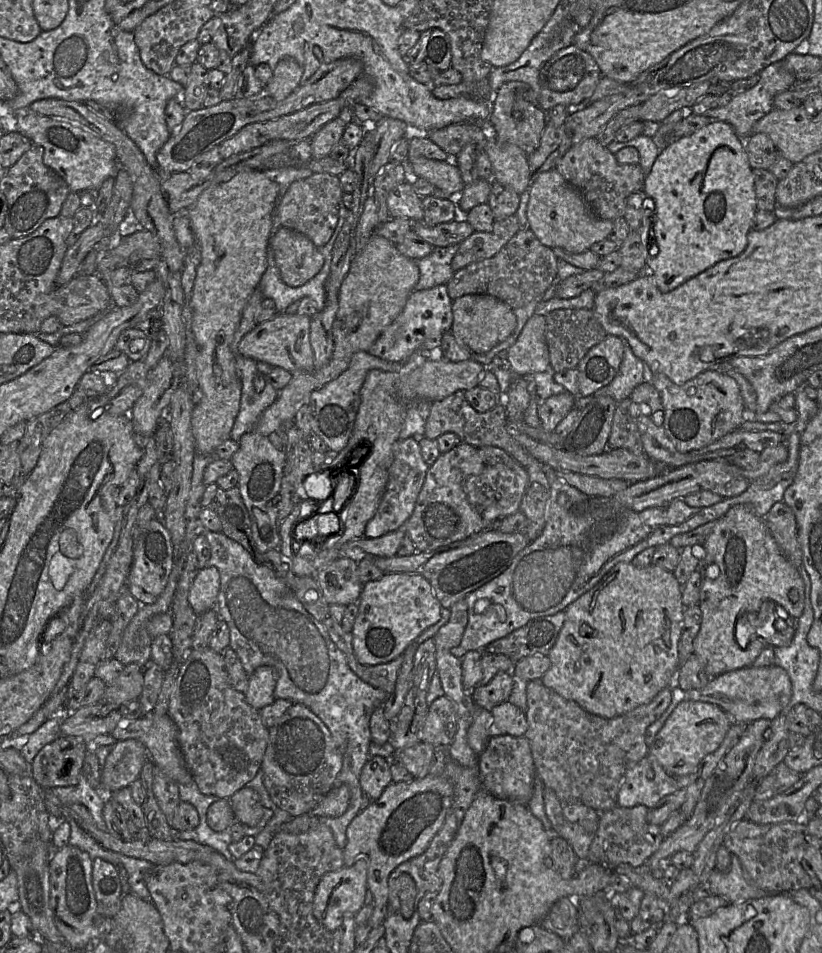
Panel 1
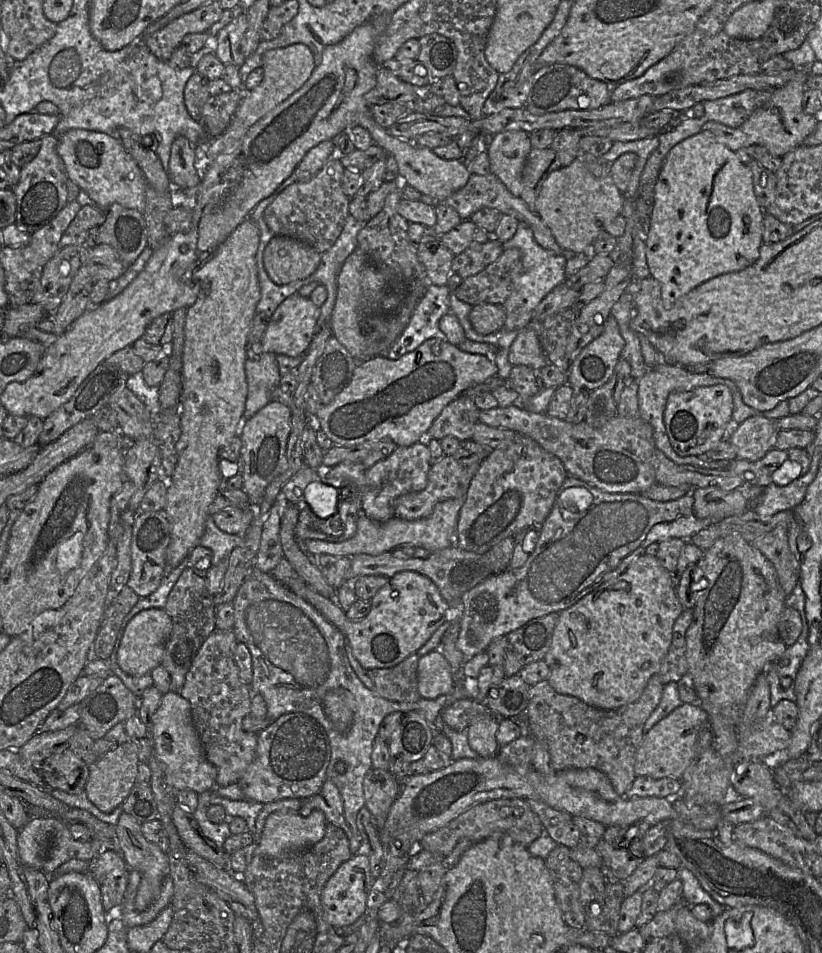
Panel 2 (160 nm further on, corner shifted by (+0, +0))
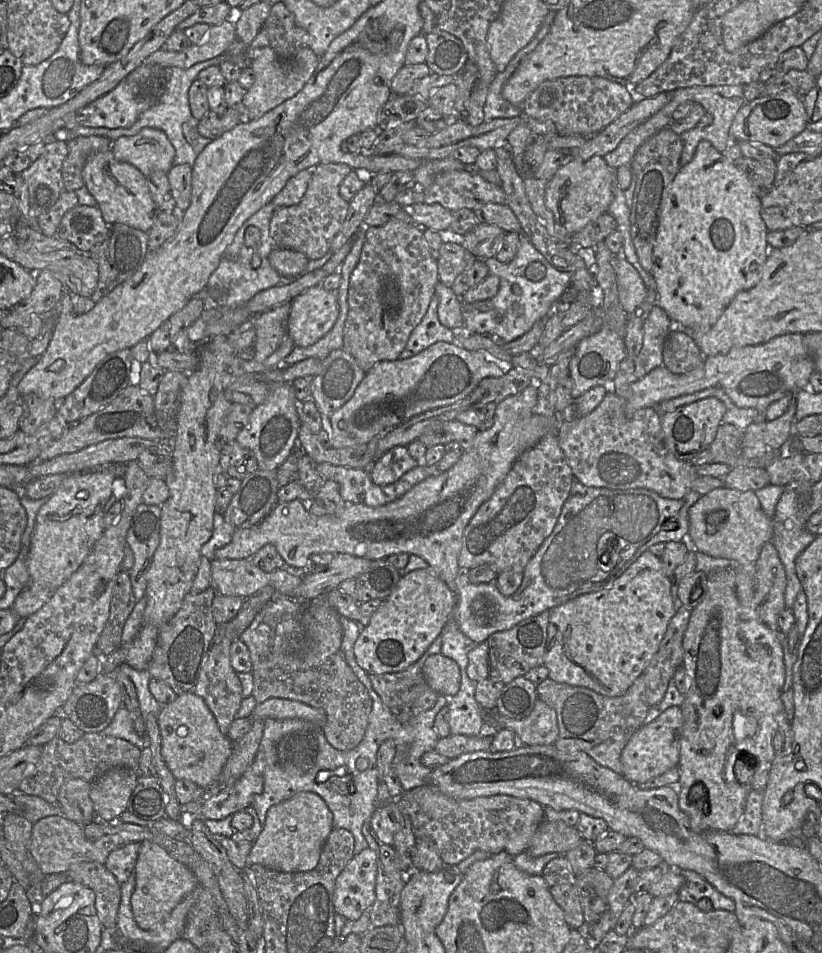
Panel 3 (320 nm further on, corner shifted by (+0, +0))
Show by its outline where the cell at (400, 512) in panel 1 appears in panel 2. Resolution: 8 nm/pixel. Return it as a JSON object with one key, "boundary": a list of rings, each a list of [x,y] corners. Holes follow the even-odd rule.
{"boundary":[[[422,439],[411,446],[397,446],[391,455],[367,469],[361,495],[362,513],[378,522],[385,522],[395,517],[394,503],[398,497],[422,491],[427,486],[431,467],[429,458],[428,445],[425,439]]]}

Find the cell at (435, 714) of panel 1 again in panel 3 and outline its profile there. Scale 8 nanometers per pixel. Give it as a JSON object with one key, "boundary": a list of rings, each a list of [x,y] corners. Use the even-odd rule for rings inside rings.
{"boundary":[[[537,699],[532,712],[524,719],[511,719],[489,713],[499,729],[513,731],[524,745],[554,745],[558,737],[557,715],[553,708]]]}

